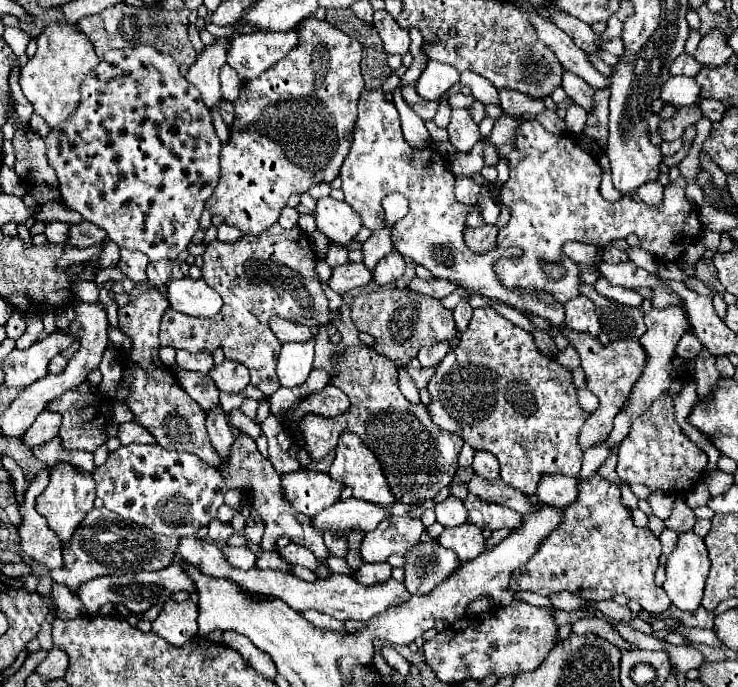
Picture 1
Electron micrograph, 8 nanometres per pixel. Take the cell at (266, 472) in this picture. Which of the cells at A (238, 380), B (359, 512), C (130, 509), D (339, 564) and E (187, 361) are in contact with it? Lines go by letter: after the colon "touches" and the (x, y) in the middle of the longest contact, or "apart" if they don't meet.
A: apart
B: touches (316, 526)
C: touches (222, 477)
D: touches (325, 564)
E: apart

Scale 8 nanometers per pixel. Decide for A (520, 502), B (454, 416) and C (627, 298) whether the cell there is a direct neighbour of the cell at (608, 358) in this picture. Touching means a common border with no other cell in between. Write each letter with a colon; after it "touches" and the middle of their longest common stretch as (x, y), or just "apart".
A: apart
B: touches (580, 432)
C: apart

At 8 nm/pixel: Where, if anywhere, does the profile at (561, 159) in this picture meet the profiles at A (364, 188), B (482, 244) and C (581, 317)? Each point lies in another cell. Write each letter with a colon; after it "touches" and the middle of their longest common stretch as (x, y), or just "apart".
A: touches (518, 287)
B: touches (496, 238)
C: touches (572, 298)

